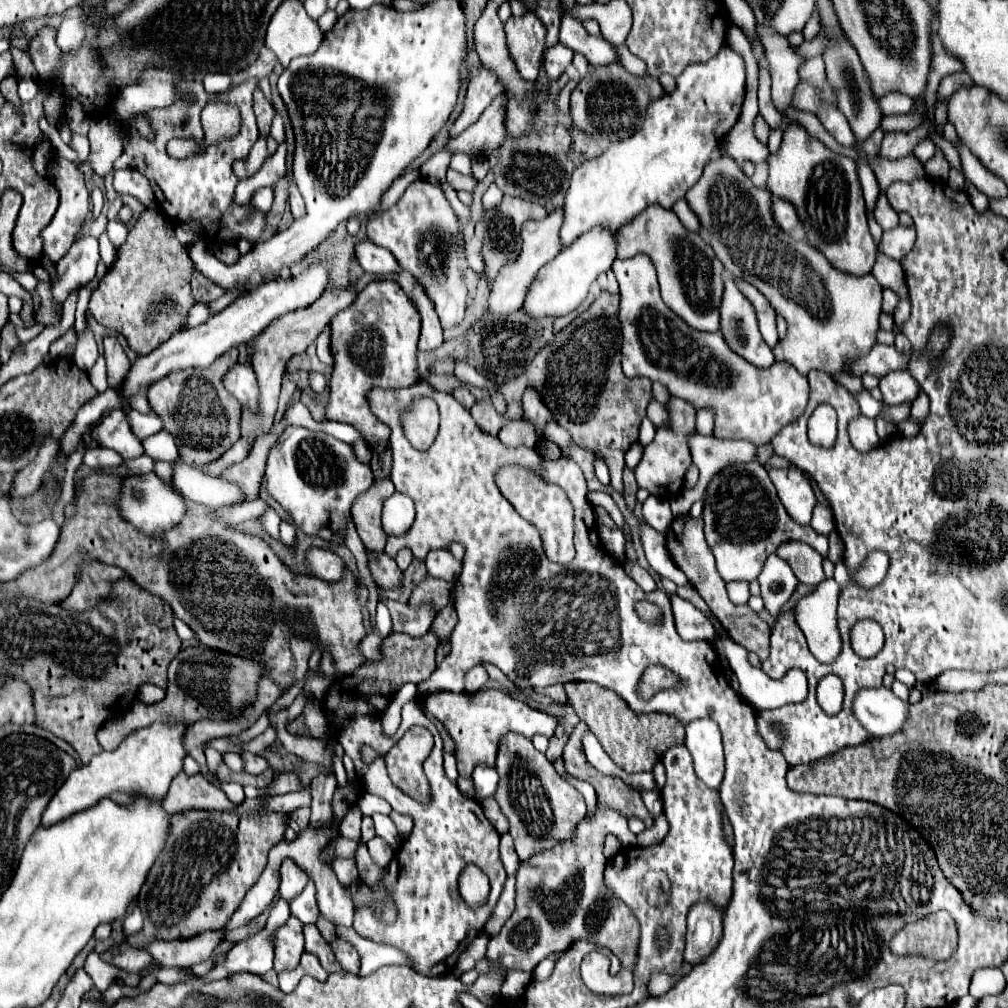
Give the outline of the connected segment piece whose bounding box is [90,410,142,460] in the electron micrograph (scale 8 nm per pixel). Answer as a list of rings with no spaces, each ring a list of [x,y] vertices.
[[[112,410],[106,418],[102,418],[90,436],[98,442],[98,446],[118,452],[124,460],[138,458],[142,454],[142,442],[132,434],[122,410]]]

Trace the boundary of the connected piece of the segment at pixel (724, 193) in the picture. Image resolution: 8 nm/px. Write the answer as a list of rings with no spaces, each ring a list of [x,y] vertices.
[[[736,162],[732,170],[724,164],[724,180],[710,180],[714,184],[696,184],[686,192],[686,202],[700,218],[702,238],[710,242],[724,268],[758,288],[786,318],[788,332],[772,350],[774,358],[790,362],[807,376],[812,369],[826,374],[842,372],[846,360],[866,354],[876,344],[880,316],[882,288],[878,288],[876,278],[872,274],[862,278],[838,274],[824,254],[782,234],[770,218],[770,192],[754,186]]]

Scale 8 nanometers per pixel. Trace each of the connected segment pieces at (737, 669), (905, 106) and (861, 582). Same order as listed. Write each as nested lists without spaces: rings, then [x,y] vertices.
[[[724,638],[724,640],[714,640],[712,646],[716,648],[716,652],[720,656],[726,656],[728,662],[730,662],[730,668],[732,672],[738,676],[738,682],[740,682],[740,692],[760,710],[774,710],[774,708],[780,708],[788,702],[802,702],[808,694],[808,688],[806,688],[806,676],[800,672],[800,670],[790,670],[788,676],[784,680],[772,680],[770,676],[766,676],[760,668],[752,668],[746,660],[746,650],[740,648],[736,642],[732,642],[730,638]]]
[[[892,92],[892,94],[886,94],[884,98],[880,98],[880,108],[882,108],[884,116],[908,114],[914,108],[914,98],[900,94],[900,92]]]
[[[874,550],[866,556],[866,560],[856,568],[856,570],[850,570],[846,568],[844,562],[836,564],[836,572],[834,572],[834,580],[844,588],[848,584],[856,584],[860,588],[874,588],[878,586],[884,576],[888,572],[888,554],[882,552],[882,550]]]

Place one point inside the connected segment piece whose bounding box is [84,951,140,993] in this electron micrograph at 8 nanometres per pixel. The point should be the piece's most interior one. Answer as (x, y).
(102, 974)

